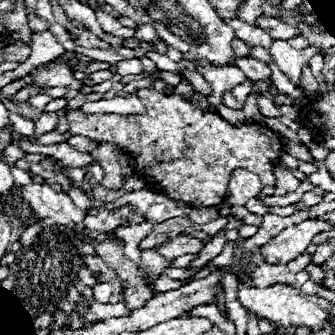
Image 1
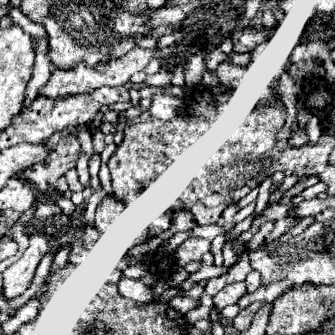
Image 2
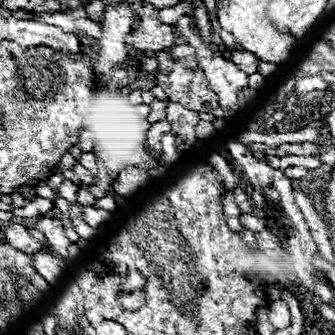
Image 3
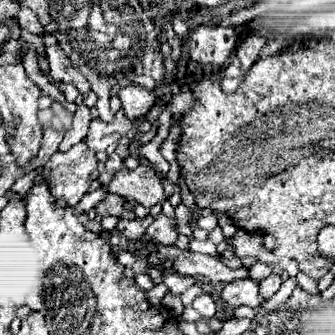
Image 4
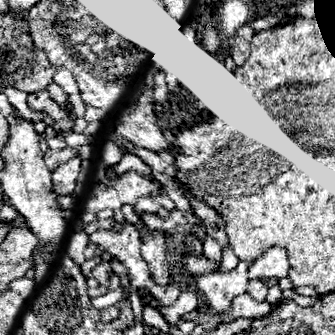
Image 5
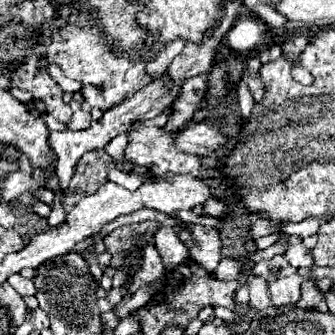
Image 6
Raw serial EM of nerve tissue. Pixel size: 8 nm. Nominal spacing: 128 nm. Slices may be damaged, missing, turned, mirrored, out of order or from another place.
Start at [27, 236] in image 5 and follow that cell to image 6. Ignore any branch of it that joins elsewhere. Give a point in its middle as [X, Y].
[12, 241]

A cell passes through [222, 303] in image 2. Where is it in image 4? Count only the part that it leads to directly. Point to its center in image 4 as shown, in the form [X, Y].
[242, 292]

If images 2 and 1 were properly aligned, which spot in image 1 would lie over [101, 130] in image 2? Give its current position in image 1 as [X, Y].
[173, 229]

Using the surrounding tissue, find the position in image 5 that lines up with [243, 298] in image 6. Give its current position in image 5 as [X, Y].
[223, 314]

